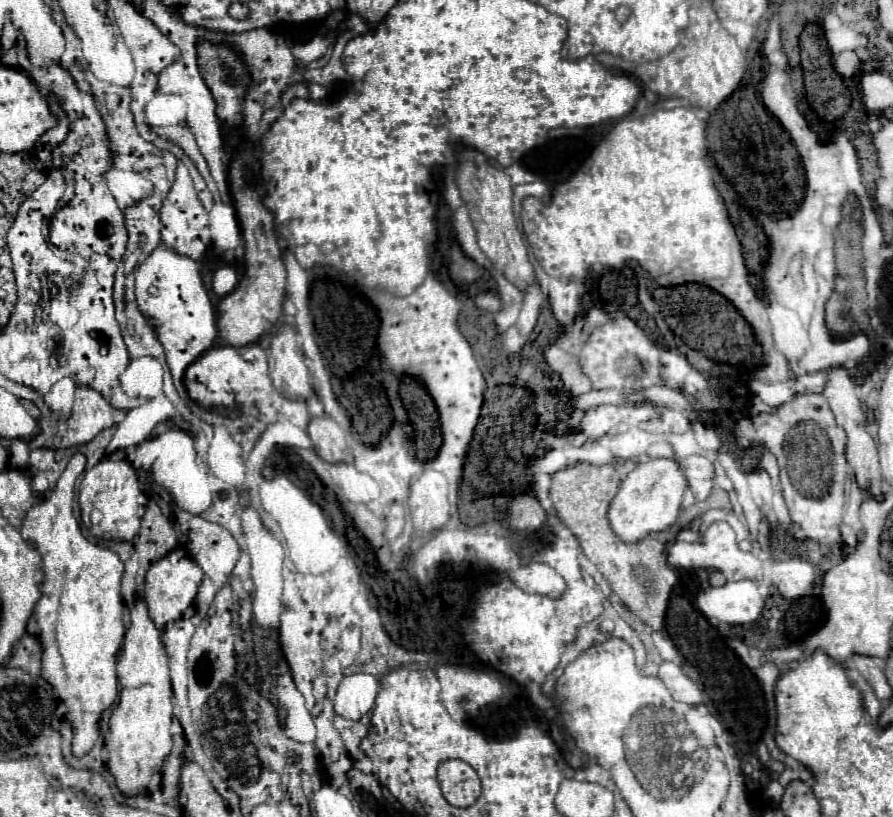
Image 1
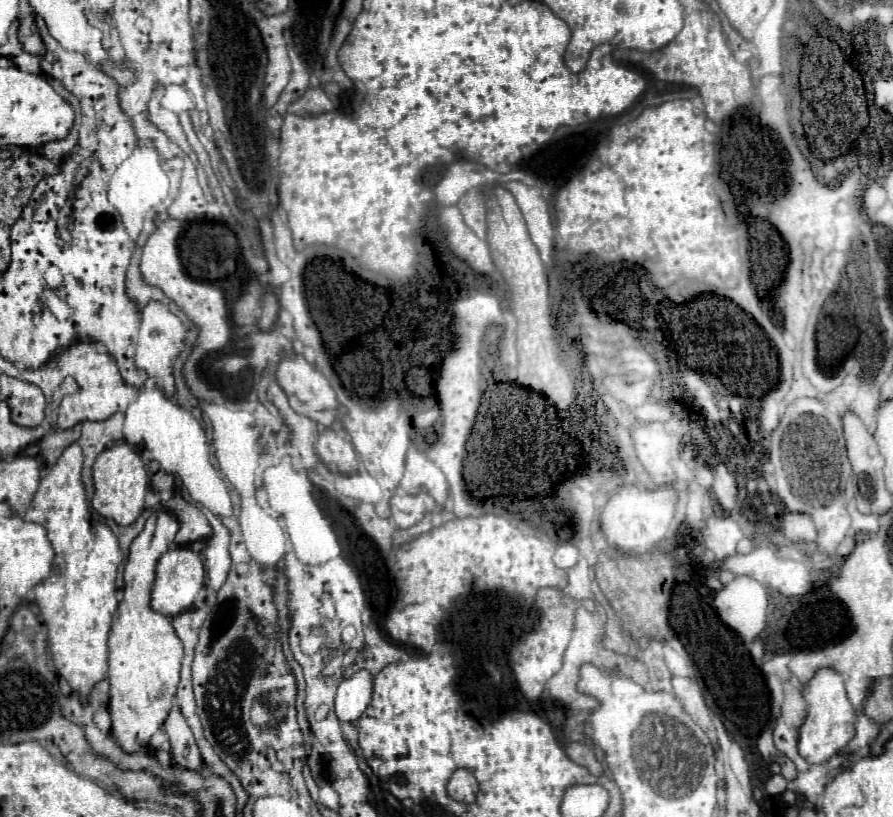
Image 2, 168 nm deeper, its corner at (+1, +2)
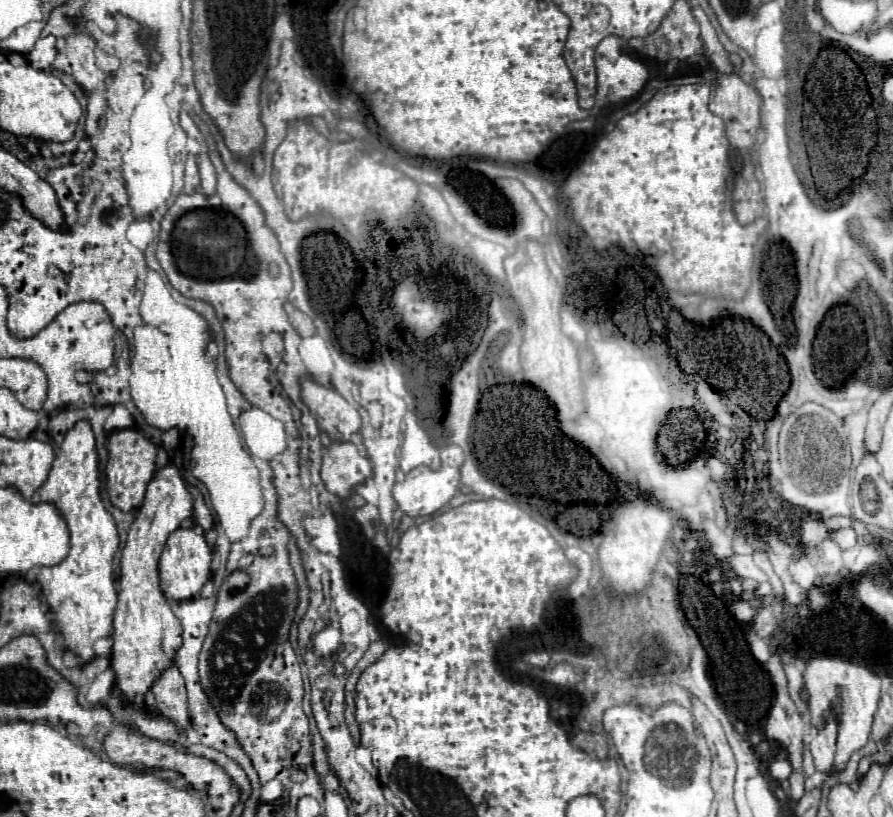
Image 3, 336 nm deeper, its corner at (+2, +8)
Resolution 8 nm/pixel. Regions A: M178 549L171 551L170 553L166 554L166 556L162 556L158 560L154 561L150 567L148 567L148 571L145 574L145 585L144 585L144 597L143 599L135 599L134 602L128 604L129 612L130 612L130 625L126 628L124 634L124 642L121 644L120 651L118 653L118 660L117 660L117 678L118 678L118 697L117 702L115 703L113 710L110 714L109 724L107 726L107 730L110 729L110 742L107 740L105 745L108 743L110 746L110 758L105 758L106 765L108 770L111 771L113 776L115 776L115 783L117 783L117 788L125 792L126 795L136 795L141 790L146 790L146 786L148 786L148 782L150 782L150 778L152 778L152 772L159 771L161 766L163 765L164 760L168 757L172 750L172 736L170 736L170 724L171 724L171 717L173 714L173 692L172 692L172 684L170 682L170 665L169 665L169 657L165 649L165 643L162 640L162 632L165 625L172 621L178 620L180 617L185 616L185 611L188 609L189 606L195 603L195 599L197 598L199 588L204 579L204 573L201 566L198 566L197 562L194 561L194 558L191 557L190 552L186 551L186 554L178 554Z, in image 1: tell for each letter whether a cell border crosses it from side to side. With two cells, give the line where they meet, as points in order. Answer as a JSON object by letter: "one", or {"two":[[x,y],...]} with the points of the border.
{"A":{"two":[[144,599],[149,617],[162,629]]}}

